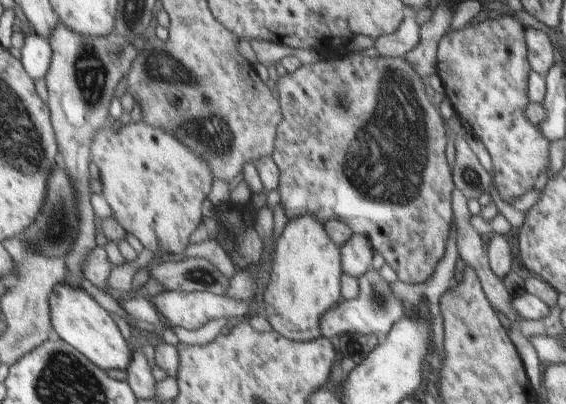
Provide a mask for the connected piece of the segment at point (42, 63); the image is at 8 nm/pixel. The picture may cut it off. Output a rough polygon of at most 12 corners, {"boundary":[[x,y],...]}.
{"boundary":[[31,28],[21,60],[34,80],[46,81],[53,60],[50,42]]}

